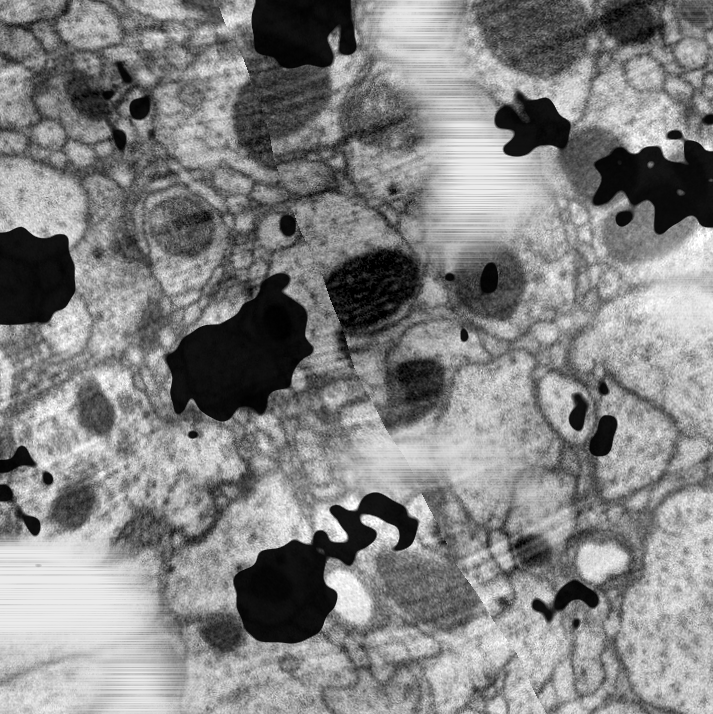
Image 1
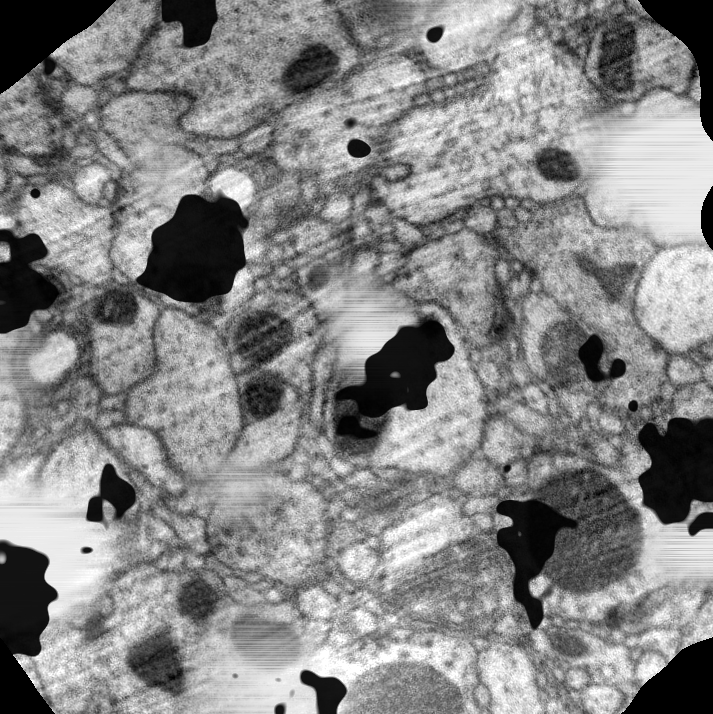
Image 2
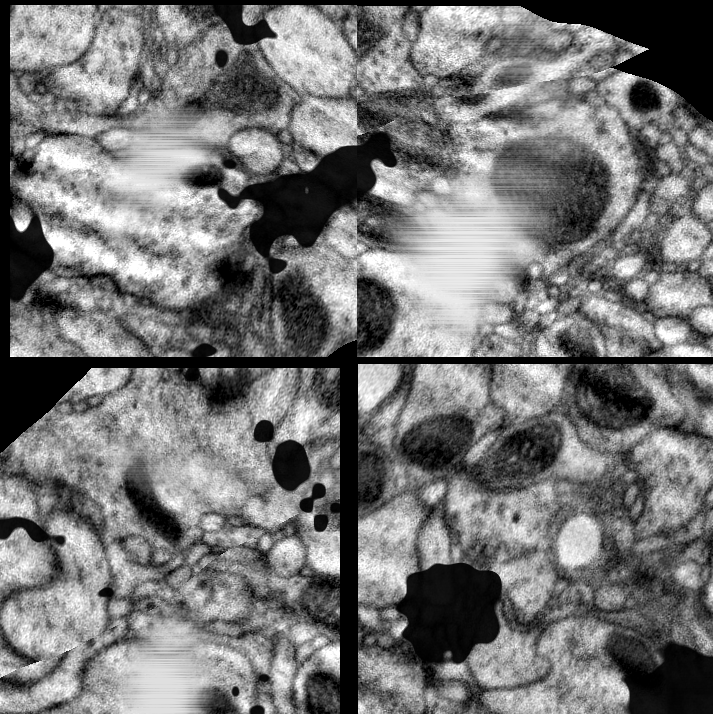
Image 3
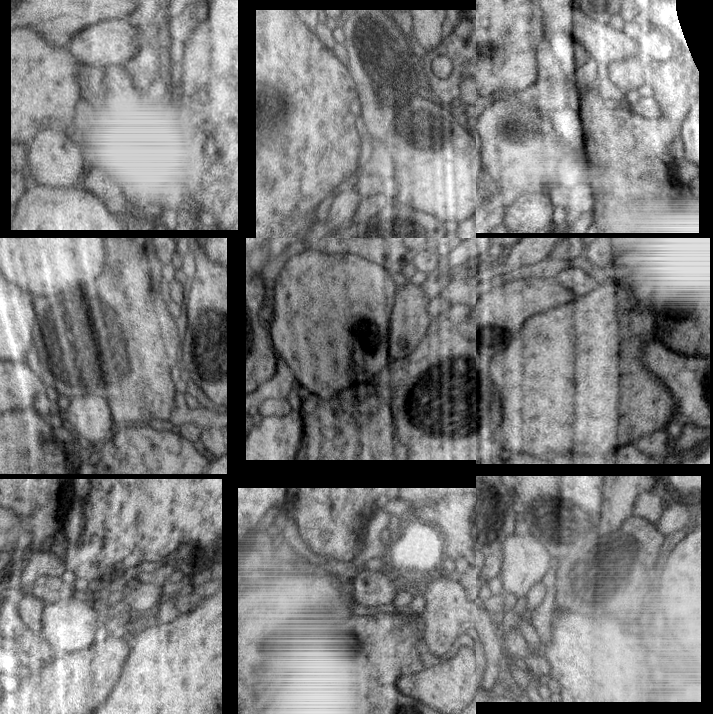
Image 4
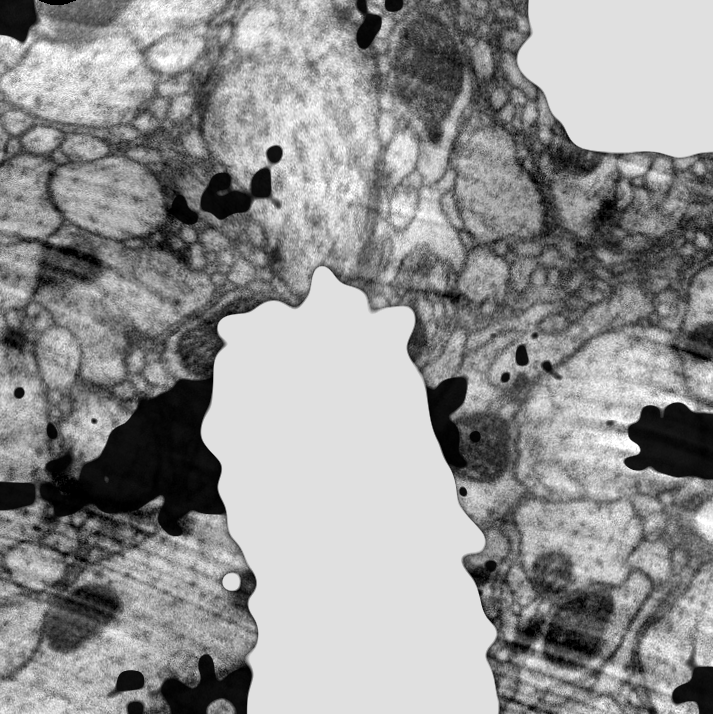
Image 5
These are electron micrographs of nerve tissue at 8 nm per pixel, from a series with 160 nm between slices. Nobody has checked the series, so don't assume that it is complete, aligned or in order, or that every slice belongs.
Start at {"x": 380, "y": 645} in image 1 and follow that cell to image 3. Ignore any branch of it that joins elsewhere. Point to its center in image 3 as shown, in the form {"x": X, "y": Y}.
{"x": 530, "y": 580}

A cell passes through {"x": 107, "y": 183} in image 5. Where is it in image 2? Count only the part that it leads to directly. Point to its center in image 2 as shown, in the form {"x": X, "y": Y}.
{"x": 686, "y": 294}

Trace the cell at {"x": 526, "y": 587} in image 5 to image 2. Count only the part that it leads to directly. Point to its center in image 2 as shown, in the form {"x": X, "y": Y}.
{"x": 88, "y": 183}

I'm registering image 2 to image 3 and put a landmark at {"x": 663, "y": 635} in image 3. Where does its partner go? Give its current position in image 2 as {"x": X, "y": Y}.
{"x": 325, "y": 104}

